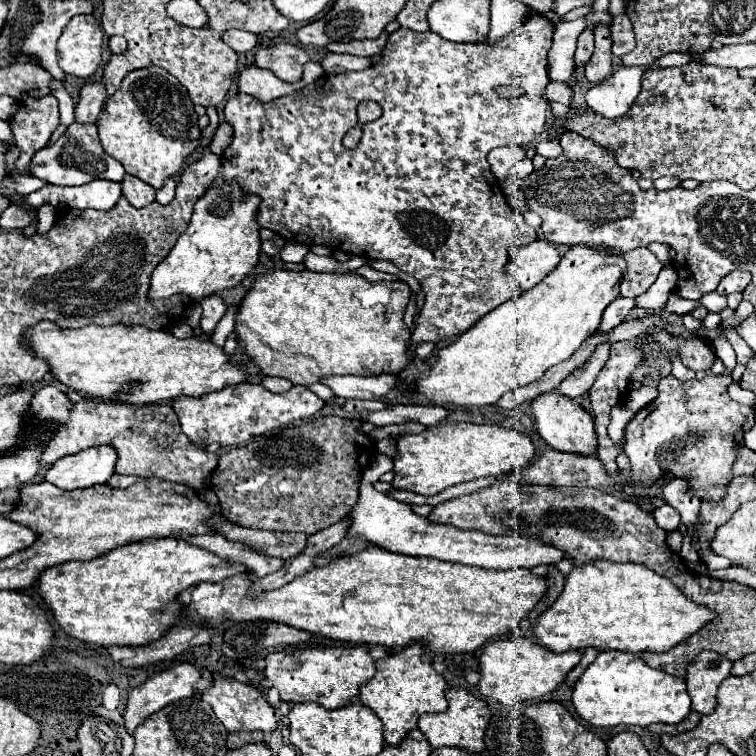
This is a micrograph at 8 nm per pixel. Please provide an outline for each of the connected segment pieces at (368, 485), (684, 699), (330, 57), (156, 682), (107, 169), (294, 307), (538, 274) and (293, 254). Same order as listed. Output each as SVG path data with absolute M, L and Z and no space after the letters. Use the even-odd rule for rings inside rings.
M377 454L369 468L363 472L363 488L359 490L359 500L349 512L351 526L349 536L361 538L367 544L381 546L399 554L413 556L431 556L447 562L461 562L467 566L479 566L487 570L511 570L511 568L533 568L539 564L555 564L563 560L563 552L555 546L543 544L541 540L525 538L519 534L513 536L489 536L475 530L459 530L443 524L431 524L427 518L417 516L409 504L395 502L391 496L381 494L373 488L373 482L379 480L385 472L393 470L393 460L385 454Z
M599 652L593 664L575 682L571 702L577 714L591 726L649 726L653 722L679 724L691 712L691 698L685 682L663 670L649 668L639 656L629 652Z
M327 52L321 60L321 66L325 74L339 74L339 72L351 72L351 70L365 70L371 66L369 58L359 58L351 54L331 54Z
M183 662L133 688L123 712L127 732L133 734L135 728L145 722L145 718L149 718L153 712L159 712L167 704L193 696L193 686L199 678L199 670L193 664Z
M73 122L57 142L35 152L35 156L31 158L31 176L41 178L43 182L55 184L55 186L79 186L97 178L121 182L125 176L125 168L117 160L105 154L105 150L99 144L95 124Z
M273 270L259 276L253 288L239 304L235 322L235 334L243 350L255 360L255 364L269 376L281 376L293 384L313 384L321 376L331 374L399 374L409 362L411 330L403 322L403 314L409 302L409 286L405 282L367 282L355 274L325 274L325 272L295 272ZM363 284L373 284L363 290Z
M533 240L525 246L511 246L509 248L509 264L507 272L517 278L525 290L539 284L561 260L559 250L549 244L547 240Z
M287 242L281 248L279 256L281 256L283 262L303 262L303 258L305 258L307 252L309 252L307 246L301 246L301 244L295 244L295 242Z

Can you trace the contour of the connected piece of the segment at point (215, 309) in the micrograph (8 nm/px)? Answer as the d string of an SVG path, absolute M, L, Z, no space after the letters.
M211 294L207 298L203 298L201 302L201 308L203 308L203 318L201 318L201 330L203 332L213 332L217 322L221 320L221 316L225 314L227 306L223 302L223 298L219 298L217 294Z

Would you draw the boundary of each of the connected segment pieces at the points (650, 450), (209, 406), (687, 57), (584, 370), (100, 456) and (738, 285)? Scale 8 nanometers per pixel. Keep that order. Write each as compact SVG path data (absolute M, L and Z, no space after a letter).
M729 372L725 374L709 374L703 380L687 380L679 382L671 374L661 378L659 382L659 396L645 406L641 412L635 414L631 424L627 426L627 444L625 444L625 454L631 460L633 468L633 486L637 490L647 488L653 484L659 476L667 474L671 468L673 478L689 478L693 476L693 482L689 482L689 494L697 496L699 500L707 502L719 502L727 486L733 480L733 464L737 460L737 450L743 446L743 434L753 428L755 424L755 410L751 406L731 402L731 396L727 388L733 384L733 376Z
M239 384L235 388L225 388L203 398L187 396L187 400L173 400L173 408L183 432L191 442L219 442L221 446L239 446L251 436L259 436L273 428L289 426L293 420L307 420L315 416L323 408L323 400L309 392L305 386L293 386L287 392L273 394L261 384Z
M674 52L661 57L655 62L659 67L667 68L672 66L681 66L692 61L697 61L692 55L688 53Z
M609 342L599 344L597 350L589 356L589 360L587 360L581 368L573 370L573 372L557 386L555 392L561 394L561 396L567 396L567 398L579 398L579 396L583 396L585 392L589 392L589 388L593 386L597 374L601 372L601 368L605 366L605 362L607 362L607 358L609 358L609 348L611 348Z
M111 446L87 448L71 456L59 458L45 474L45 480L63 488L89 488L93 484L103 484L115 468L117 452Z
M735 270L731 274L727 274L719 286L717 286L717 292L719 294L733 294L733 292L743 292L743 288L747 288L747 284L751 282L751 274L749 272L743 272L743 270Z

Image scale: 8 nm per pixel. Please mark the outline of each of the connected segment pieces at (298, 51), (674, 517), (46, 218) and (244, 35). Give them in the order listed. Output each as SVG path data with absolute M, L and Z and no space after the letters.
M275 44L271 48L257 50L253 64L265 70L271 70L283 82L297 82L303 74L303 64L309 60L307 52L293 44Z
M661 504L661 506L655 510L655 522L657 522L663 530L671 532L671 530L677 530L677 528L679 528L681 516L679 516L679 512L677 512L673 506Z
M43 206L43 208L39 208L37 218L43 220L43 226L37 228L37 234L47 232L47 230L53 226L53 222L55 222L55 208L51 208L51 206Z
M229 30L223 34L223 40L239 54L245 54L257 46L257 34L247 30Z

